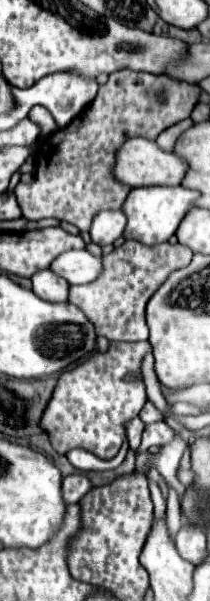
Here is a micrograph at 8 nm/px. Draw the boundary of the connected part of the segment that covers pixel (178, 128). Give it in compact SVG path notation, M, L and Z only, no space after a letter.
M184 119L182 123L176 123L174 127L168 127L166 131L162 131L162 135L158 135L158 139L156 139L156 143L158 145L162 145L162 149L164 151L172 151L172 147L174 147L174 143L176 143L176 139L178 139L178 135L180 133L184 133L188 127L192 127L194 125L194 121L192 119Z

